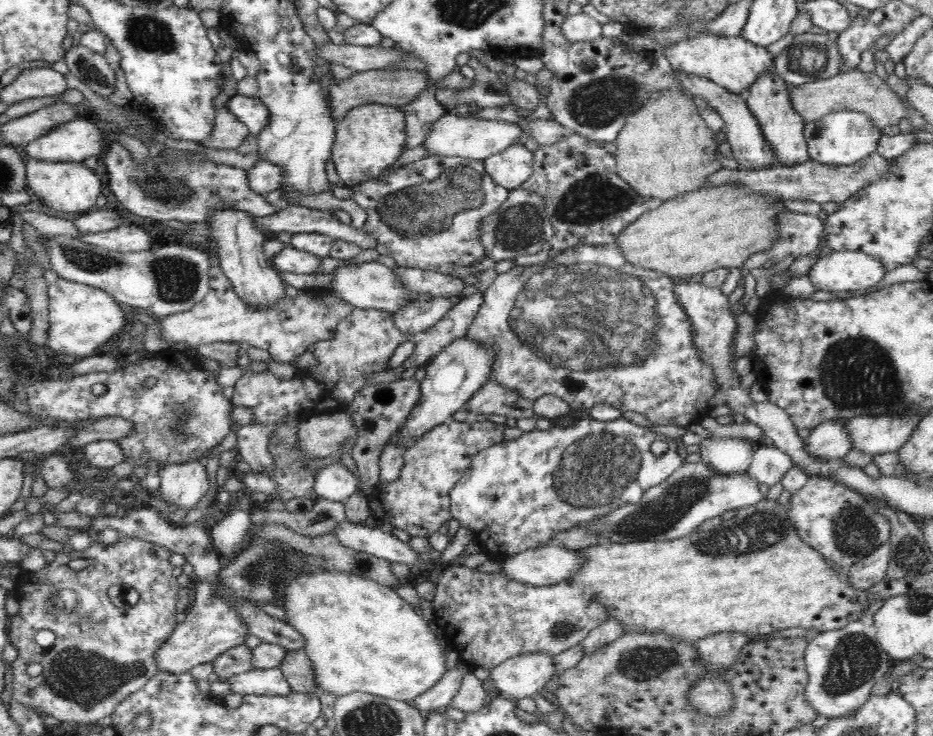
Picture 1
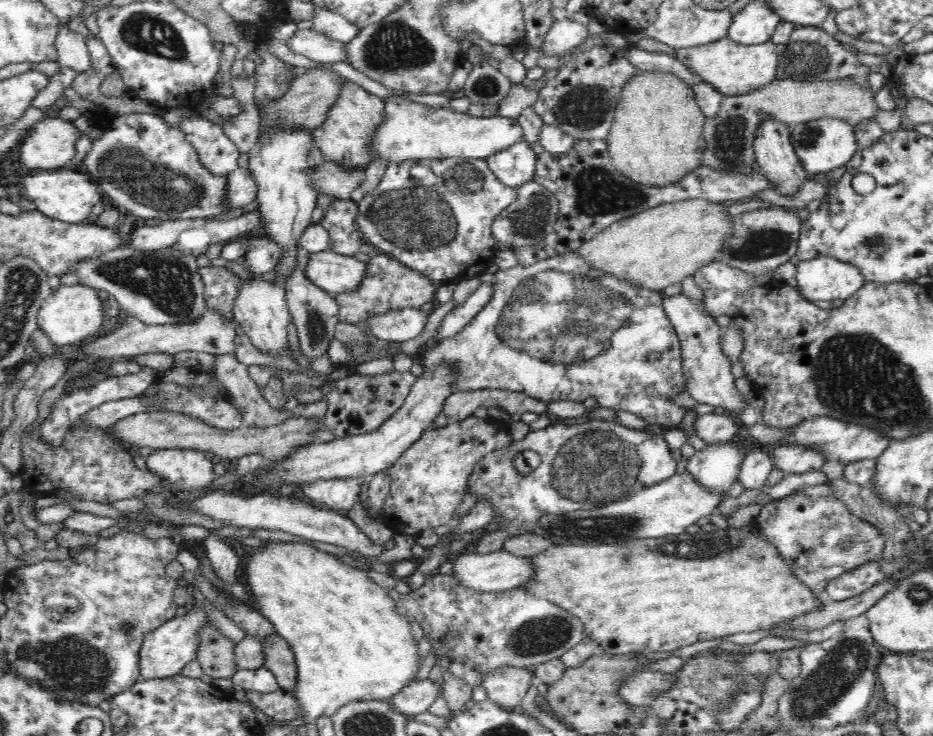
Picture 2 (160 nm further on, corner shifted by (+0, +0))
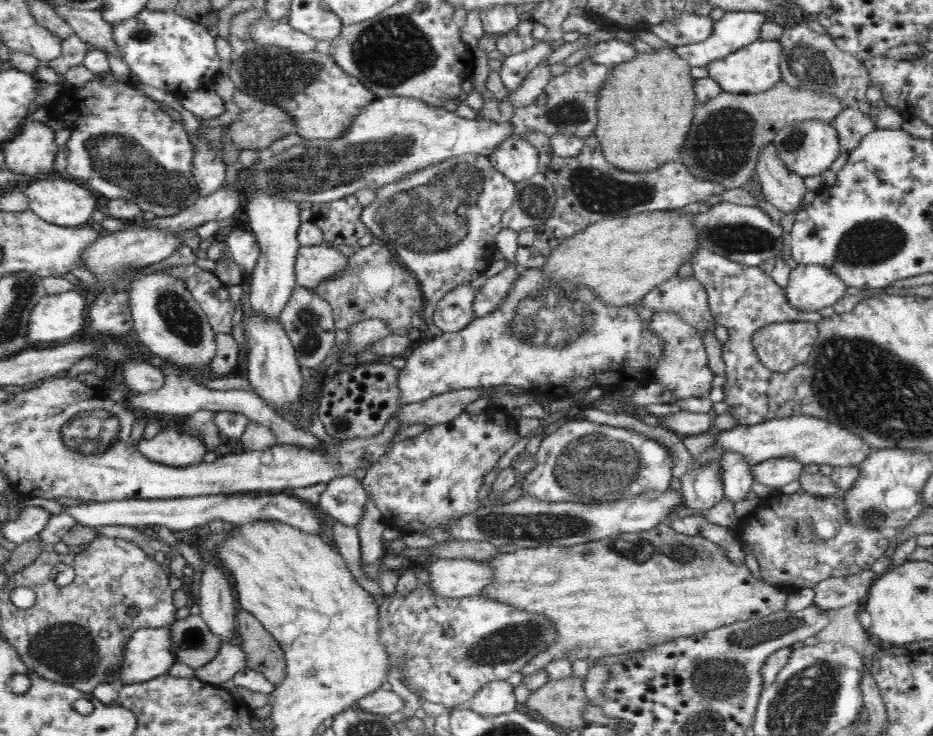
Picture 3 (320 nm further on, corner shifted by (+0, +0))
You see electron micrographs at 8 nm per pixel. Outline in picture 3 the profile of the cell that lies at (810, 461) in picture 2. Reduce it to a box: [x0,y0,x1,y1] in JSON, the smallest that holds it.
[752,459,804,490]

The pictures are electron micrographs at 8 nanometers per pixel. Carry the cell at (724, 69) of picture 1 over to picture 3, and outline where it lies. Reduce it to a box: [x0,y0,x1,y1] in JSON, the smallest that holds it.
[707,39,782,94]

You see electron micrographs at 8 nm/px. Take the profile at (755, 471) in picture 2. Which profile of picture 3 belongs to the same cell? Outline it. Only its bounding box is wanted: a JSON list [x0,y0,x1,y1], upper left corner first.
[722,452,754,501]

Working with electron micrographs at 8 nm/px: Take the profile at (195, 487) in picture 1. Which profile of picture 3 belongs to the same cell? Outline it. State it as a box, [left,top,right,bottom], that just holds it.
[137,426,207,468]

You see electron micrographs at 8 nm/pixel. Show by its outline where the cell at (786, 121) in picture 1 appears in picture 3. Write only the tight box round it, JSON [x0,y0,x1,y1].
[756,142,807,214]

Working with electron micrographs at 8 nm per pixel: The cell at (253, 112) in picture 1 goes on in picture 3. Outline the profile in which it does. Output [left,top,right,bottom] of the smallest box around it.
[182,88,224,119]

